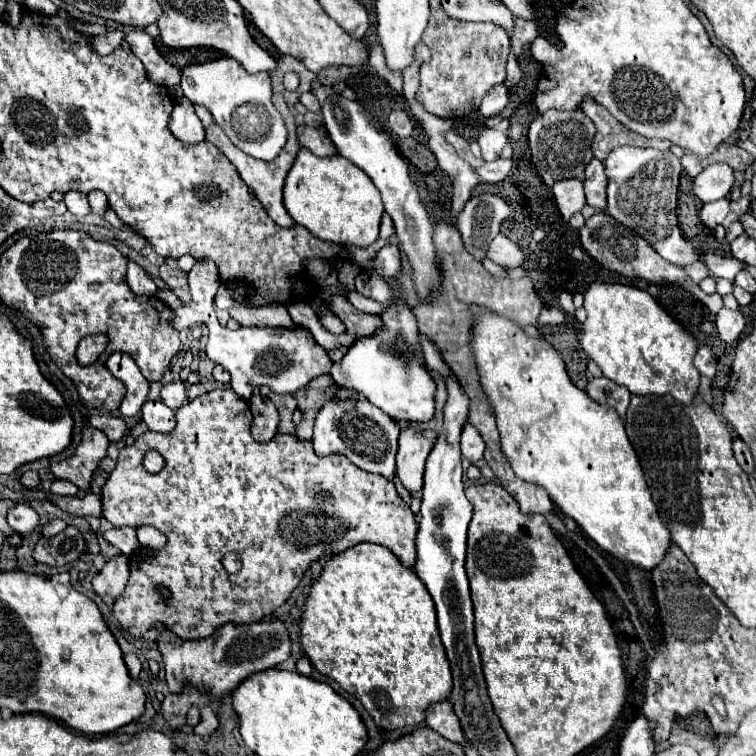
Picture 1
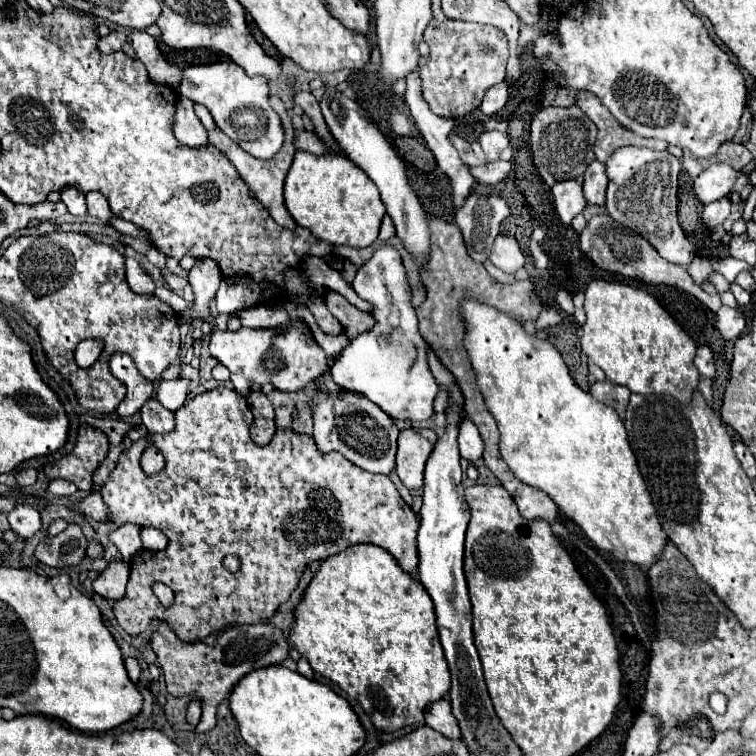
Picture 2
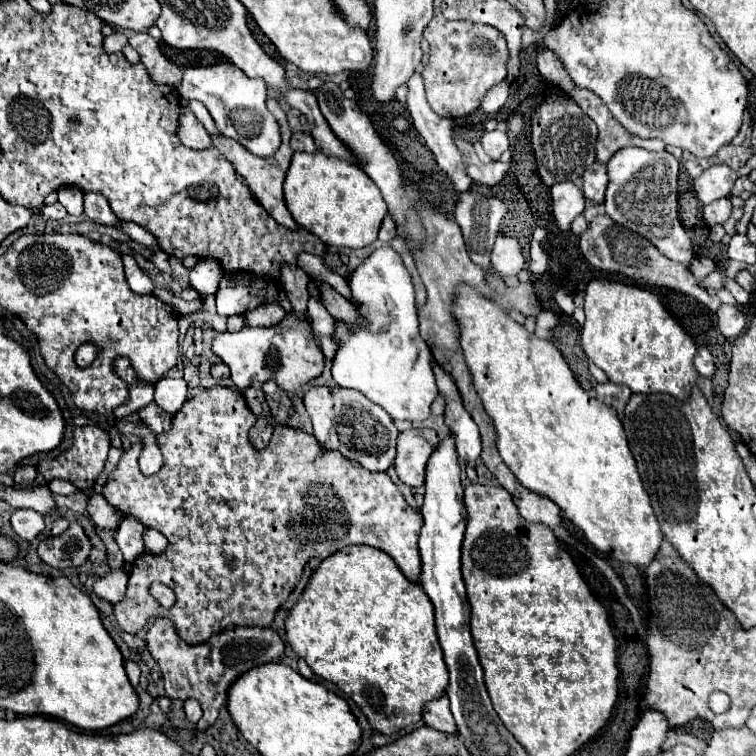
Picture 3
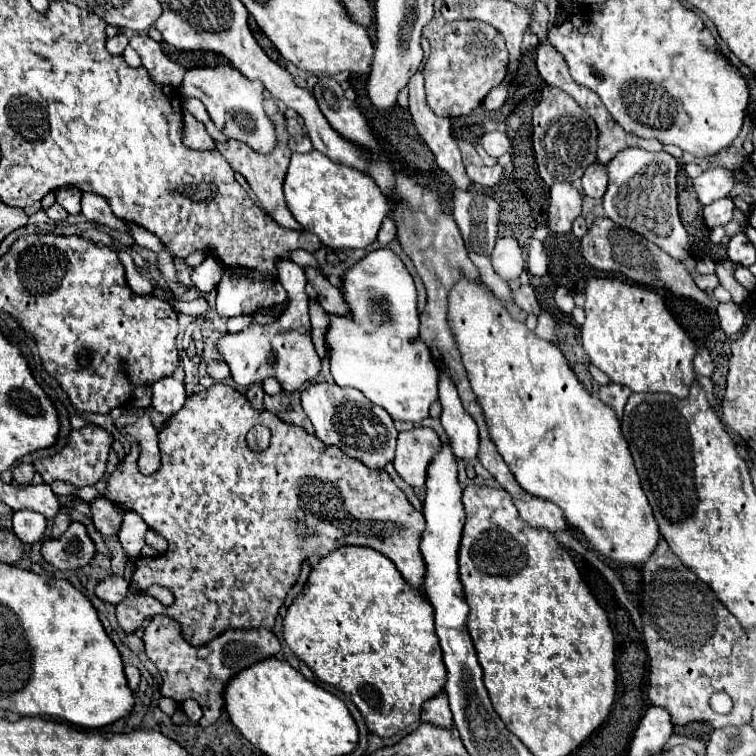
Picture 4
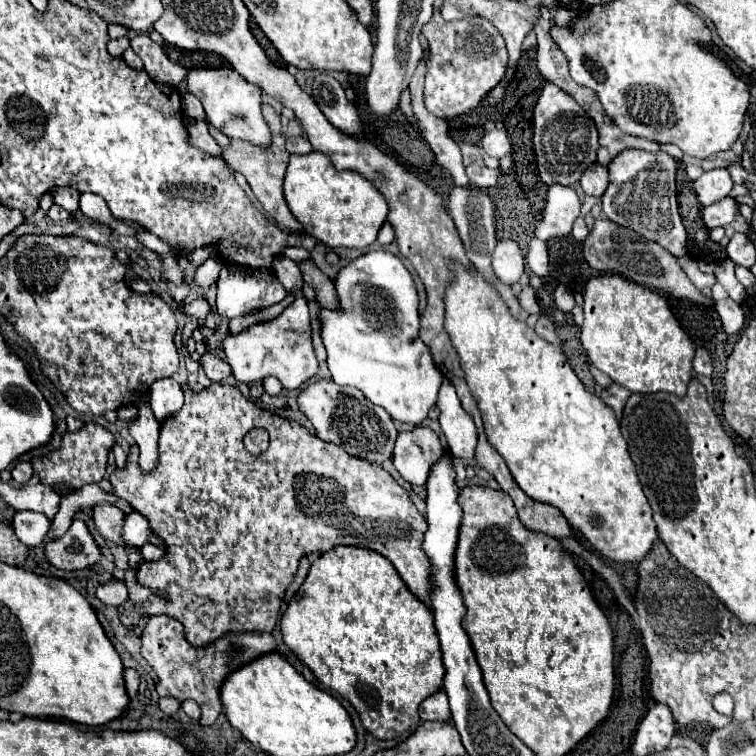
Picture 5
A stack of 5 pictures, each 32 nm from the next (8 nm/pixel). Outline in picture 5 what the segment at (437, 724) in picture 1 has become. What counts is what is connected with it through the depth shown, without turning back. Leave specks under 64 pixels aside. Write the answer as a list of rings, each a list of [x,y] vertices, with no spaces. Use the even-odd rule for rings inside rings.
[[[444,690],[434,692],[420,704],[420,720],[448,720],[450,708],[448,708],[448,696]]]

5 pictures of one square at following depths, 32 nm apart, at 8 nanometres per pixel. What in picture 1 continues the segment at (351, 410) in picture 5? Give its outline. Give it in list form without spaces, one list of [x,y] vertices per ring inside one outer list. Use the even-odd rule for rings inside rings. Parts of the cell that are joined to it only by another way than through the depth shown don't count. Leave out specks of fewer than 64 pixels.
[[[326,398],[326,402],[316,414],[312,442],[318,456],[328,456],[336,452],[346,456],[354,466],[366,472],[382,474],[392,480],[396,470],[394,456],[398,448],[398,434],[400,434],[400,428],[396,426],[396,422],[388,414],[384,414],[380,408],[372,406],[366,398],[360,398],[360,400]]]

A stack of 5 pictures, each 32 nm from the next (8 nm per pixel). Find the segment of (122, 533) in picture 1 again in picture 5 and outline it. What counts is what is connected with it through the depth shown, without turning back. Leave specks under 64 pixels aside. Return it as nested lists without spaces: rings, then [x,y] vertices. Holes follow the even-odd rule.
[[[132,512],[126,516],[126,524],[124,524],[124,542],[136,548],[142,548],[150,536],[150,524],[146,522],[146,518],[140,512]]]

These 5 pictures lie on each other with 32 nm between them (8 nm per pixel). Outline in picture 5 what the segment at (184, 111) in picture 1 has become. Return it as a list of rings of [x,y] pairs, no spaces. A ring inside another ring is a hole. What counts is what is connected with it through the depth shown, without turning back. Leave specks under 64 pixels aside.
[[[192,120],[190,128],[188,128],[188,134],[190,134],[190,142],[204,150],[206,154],[210,156],[222,156],[222,150],[218,146],[218,142],[212,138],[212,134],[208,132],[208,124],[206,122],[200,122],[200,120]]]

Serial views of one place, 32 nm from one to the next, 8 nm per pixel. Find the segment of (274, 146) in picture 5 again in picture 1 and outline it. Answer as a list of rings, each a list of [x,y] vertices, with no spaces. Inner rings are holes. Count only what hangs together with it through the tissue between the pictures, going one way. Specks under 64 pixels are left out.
[[[274,94],[272,100],[274,100],[274,106],[280,110],[282,118],[286,120],[286,128],[288,128],[288,142],[286,142],[286,148],[282,148],[282,152],[280,152],[272,162],[262,162],[262,160],[256,160],[256,158],[244,154],[238,146],[234,146],[234,144],[228,140],[228,136],[226,136],[226,134],[222,132],[222,128],[218,128],[216,124],[212,124],[212,126],[206,130],[206,140],[212,142],[216,148],[220,148],[222,154],[234,164],[234,168],[238,170],[240,178],[248,184],[248,188],[252,190],[252,194],[262,202],[262,206],[264,206],[264,210],[268,212],[268,216],[270,216],[276,224],[280,224],[280,226],[284,226],[284,228],[290,228],[290,226],[294,226],[294,220],[290,218],[290,214],[288,214],[286,208],[284,208],[284,202],[282,202],[282,188],[284,188],[284,178],[286,178],[286,174],[288,174],[288,170],[290,170],[290,166],[292,166],[292,162],[294,162],[296,152],[300,150],[300,146],[298,146],[298,140],[296,140],[294,116],[292,116],[292,112],[288,110],[284,98],[282,98],[280,94]]]

